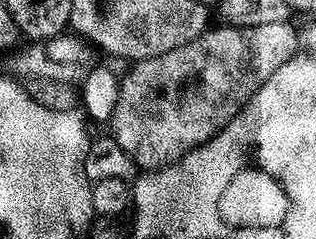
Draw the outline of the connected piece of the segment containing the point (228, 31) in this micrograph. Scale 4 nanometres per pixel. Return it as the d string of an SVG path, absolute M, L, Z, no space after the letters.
M290 22L273 25L253 25L252 27L212 26L201 37L189 41L161 57L149 57L130 64L131 72L119 80L119 92L115 108L111 111L110 134L133 157L136 168L154 169L167 167L193 149L205 146L215 135L237 117L245 104L293 57L299 50L300 32L291 28Z

